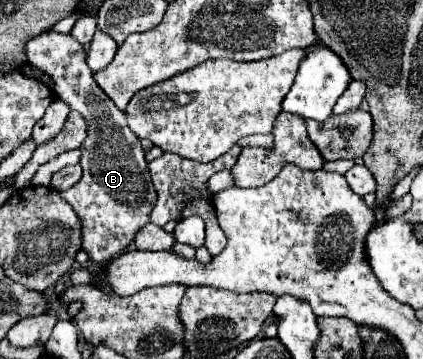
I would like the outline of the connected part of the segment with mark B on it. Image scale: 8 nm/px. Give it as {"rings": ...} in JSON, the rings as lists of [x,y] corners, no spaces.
{"rings":[[[42,32],[34,36],[26,42],[26,58],[34,68],[46,72],[54,80],[56,96],[72,110],[80,112],[88,122],[90,132],[80,148],[84,176],[78,184],[60,192],[60,196],[82,220],[82,250],[102,272],[106,262],[122,254],[132,244],[134,234],[150,222],[150,210],[156,202],[156,190],[140,138],[128,128],[126,114],[98,88],[92,70],[86,64],[84,48],[70,34]]]}

